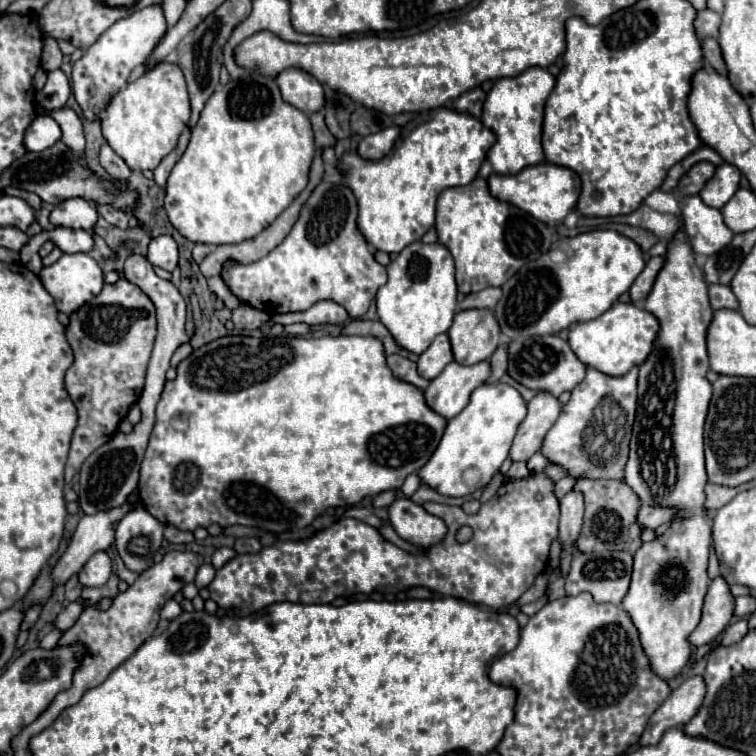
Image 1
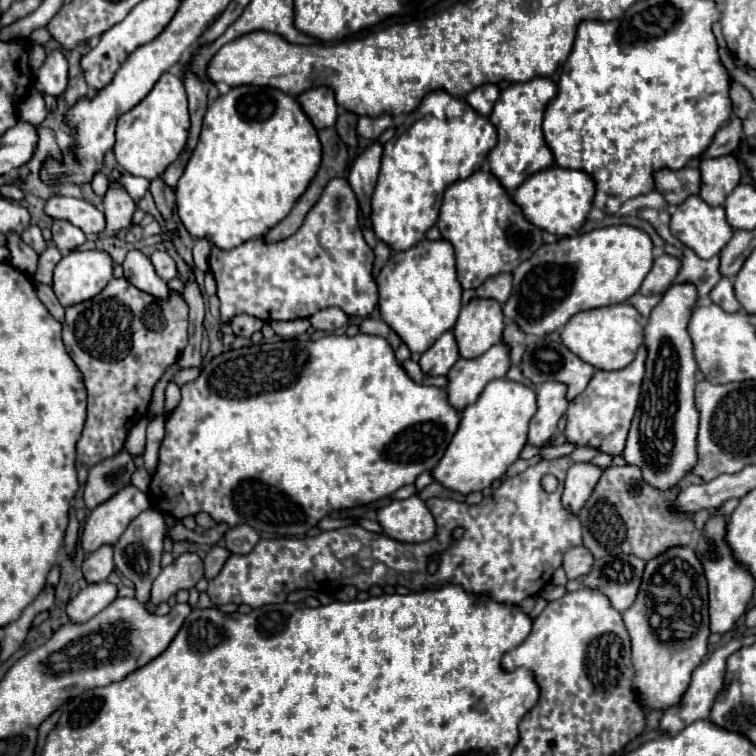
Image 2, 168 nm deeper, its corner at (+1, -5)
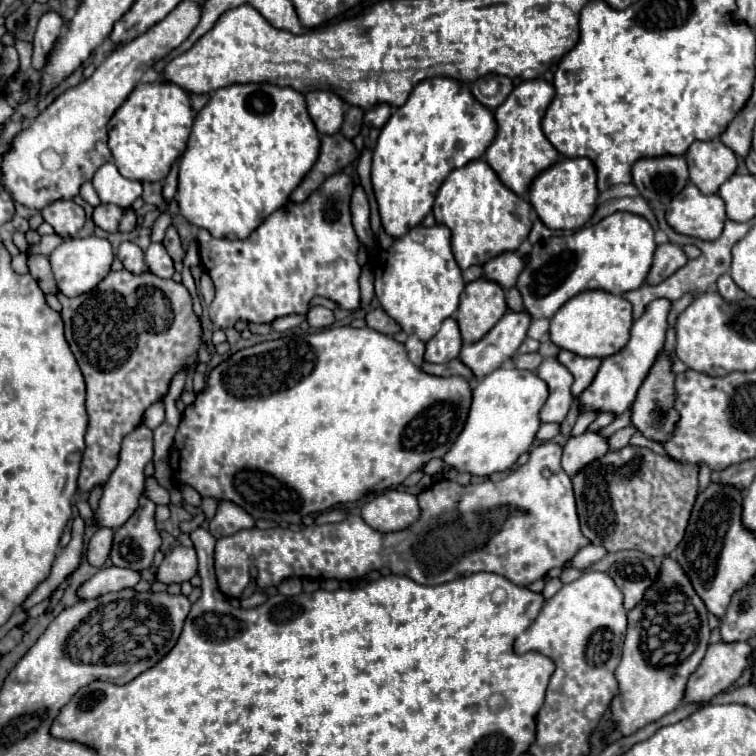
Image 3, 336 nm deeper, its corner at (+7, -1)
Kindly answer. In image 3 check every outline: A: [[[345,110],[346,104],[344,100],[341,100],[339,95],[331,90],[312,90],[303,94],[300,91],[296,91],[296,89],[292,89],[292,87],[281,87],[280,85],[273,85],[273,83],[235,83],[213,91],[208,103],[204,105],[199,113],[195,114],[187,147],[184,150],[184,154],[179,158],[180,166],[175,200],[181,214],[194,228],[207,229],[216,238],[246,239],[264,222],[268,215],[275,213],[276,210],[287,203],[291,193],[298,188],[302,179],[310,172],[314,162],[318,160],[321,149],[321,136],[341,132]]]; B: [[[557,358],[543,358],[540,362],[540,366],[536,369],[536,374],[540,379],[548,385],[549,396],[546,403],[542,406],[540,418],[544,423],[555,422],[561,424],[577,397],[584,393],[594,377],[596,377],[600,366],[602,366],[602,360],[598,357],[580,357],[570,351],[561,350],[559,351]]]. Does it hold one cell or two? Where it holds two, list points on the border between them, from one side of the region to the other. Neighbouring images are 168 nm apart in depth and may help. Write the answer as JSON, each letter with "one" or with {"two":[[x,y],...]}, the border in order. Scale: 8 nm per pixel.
{"A":{"two":[[305,94],[304,99],[307,111],[315,129],[321,135]]},"B":{"two":[[557,357],[573,377],[570,392],[575,399]]}}

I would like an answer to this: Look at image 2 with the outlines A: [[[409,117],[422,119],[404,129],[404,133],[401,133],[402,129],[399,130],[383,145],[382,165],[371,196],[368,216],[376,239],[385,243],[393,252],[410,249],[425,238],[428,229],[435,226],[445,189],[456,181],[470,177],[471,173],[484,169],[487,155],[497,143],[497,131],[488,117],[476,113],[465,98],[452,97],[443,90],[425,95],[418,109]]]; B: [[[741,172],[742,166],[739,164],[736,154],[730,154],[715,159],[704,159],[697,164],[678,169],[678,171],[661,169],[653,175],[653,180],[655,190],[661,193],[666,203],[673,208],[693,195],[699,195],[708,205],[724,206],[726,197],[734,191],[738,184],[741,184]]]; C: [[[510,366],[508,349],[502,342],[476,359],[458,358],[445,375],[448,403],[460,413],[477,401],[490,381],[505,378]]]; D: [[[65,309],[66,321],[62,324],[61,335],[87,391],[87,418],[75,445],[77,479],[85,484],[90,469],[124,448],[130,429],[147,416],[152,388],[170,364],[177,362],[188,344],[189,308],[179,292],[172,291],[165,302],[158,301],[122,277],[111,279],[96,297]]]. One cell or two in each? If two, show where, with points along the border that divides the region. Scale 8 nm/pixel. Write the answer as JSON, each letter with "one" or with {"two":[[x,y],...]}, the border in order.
{"A":"one","B":{"two":[[697,163],[701,177],[699,194]]},"C":"one","D":"one"}

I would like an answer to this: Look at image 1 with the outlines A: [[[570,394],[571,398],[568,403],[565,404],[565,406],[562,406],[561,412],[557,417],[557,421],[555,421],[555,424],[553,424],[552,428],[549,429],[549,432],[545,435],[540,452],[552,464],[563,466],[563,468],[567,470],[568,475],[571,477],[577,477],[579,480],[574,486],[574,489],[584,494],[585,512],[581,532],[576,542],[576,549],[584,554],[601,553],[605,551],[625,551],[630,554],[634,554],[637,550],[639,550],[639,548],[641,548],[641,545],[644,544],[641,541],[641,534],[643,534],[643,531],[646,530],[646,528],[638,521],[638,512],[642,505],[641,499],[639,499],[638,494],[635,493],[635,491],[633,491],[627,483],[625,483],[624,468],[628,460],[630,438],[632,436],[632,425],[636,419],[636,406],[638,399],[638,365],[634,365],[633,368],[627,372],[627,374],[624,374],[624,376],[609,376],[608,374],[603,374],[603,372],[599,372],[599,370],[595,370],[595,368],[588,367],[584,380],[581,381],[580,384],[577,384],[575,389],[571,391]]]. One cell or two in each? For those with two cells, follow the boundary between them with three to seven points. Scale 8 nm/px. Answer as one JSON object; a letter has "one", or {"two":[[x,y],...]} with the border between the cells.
{"A":{"two":[[578,478],[583,476],[593,479],[616,477],[623,479]]}}

